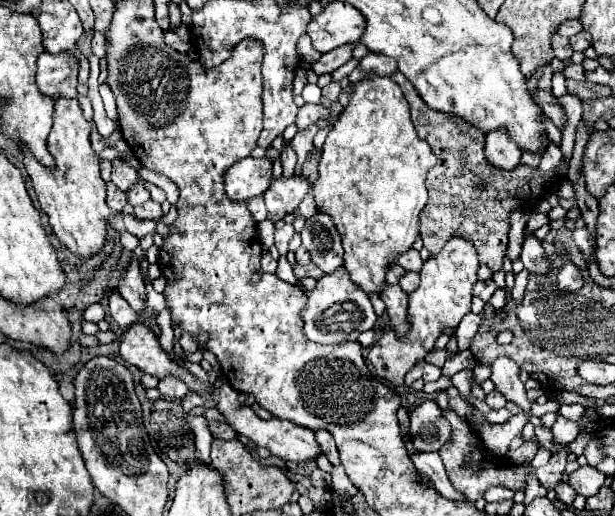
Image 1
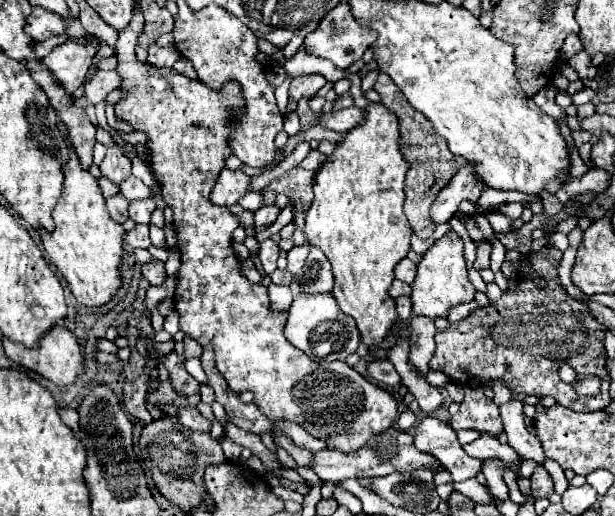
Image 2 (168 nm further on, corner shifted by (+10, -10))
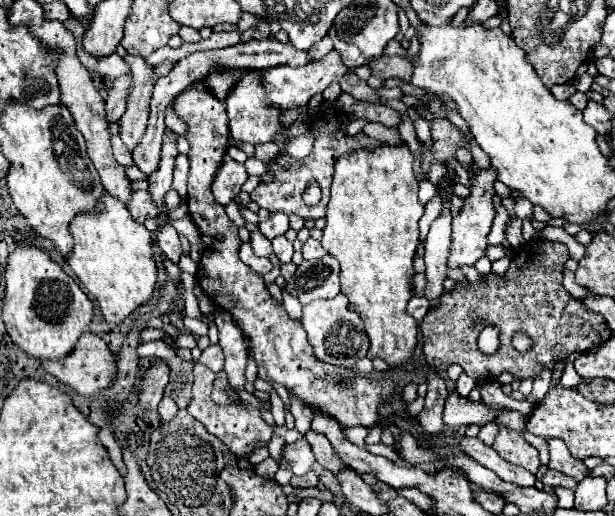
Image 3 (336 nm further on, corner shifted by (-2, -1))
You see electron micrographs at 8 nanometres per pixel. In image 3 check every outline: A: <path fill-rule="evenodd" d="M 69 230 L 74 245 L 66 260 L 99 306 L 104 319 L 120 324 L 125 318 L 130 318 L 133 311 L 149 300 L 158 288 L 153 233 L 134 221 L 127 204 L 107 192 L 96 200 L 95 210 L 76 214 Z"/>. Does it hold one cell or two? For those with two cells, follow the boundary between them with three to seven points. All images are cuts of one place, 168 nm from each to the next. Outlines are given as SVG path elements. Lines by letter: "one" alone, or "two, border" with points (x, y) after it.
A: one

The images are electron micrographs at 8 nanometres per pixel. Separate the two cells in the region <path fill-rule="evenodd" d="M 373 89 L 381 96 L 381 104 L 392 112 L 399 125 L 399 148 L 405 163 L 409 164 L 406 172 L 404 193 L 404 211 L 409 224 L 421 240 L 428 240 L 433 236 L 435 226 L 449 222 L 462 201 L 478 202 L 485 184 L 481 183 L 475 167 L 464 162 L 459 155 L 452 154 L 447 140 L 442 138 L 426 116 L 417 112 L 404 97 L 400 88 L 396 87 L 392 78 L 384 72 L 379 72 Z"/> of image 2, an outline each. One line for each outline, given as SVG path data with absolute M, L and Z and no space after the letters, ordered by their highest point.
M379 72L373 89L381 96L381 104L392 112L396 117L399 125L399 148L403 154L405 163L409 164L408 172L406 172L404 193L405 203L404 211L408 217L409 224L421 240L428 240L433 236L435 224L429 219L429 208L431 202L438 197L438 193L444 186L448 185L448 181L458 172L462 167L463 161L459 155L452 154L447 140L442 138L430 123L426 116L421 112L417 112L404 97L400 88L396 87L392 78L384 72Z
M464 162L458 169L448 185L438 193L438 197L431 202L429 219L435 226L449 222L462 201L478 202L485 184L481 183L475 167L471 163Z

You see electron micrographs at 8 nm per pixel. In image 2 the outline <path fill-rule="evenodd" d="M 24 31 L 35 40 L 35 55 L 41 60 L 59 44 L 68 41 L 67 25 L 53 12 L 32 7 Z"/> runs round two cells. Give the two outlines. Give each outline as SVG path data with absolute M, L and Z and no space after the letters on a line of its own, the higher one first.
M32 7L24 31L35 40L35 43L38 43L67 33L67 25L60 17L53 15L53 12L40 7Z
M65 33L62 35L50 37L49 39L42 42L35 43L35 55L43 60L45 56L47 56L47 54L49 54L50 51L53 50L53 48L56 48L56 46L58 46L59 44L68 41L68 39L69 36L67 33Z

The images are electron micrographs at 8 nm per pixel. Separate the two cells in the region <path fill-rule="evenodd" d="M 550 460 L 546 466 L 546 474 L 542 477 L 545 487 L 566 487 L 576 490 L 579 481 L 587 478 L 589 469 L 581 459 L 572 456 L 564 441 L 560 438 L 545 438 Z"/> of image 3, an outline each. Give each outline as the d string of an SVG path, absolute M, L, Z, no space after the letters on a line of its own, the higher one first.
M545 438L550 460L546 468L560 471L573 477L577 482L587 478L589 469L585 467L581 459L572 456L564 441L560 438Z
M546 468L546 474L542 477L542 483L544 483L545 487L566 487L572 491L575 491L578 485L578 482L573 477L550 468Z

